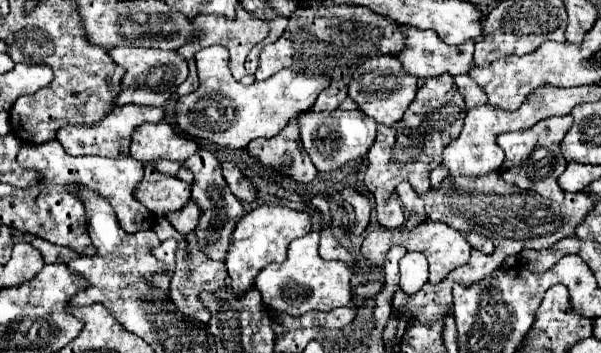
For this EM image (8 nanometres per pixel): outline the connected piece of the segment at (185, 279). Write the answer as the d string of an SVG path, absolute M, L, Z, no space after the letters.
M158 218L156 224L154 224L154 230L156 230L156 234L158 234L160 240L176 238L176 240L180 242L180 246L178 246L178 254L176 254L176 272L174 272L174 278L172 278L172 284L170 284L170 300L172 300L172 302L176 304L176 308L182 310L186 316L198 318L200 322L208 324L208 320L210 320L210 312L198 302L198 294L200 294L202 290L214 292L214 290L218 290L220 286L226 286L228 274L226 274L226 266L224 266L224 262L212 262L212 260L208 260L208 258L200 252L194 234L180 236L180 234L170 226L170 222L166 222L166 218Z

